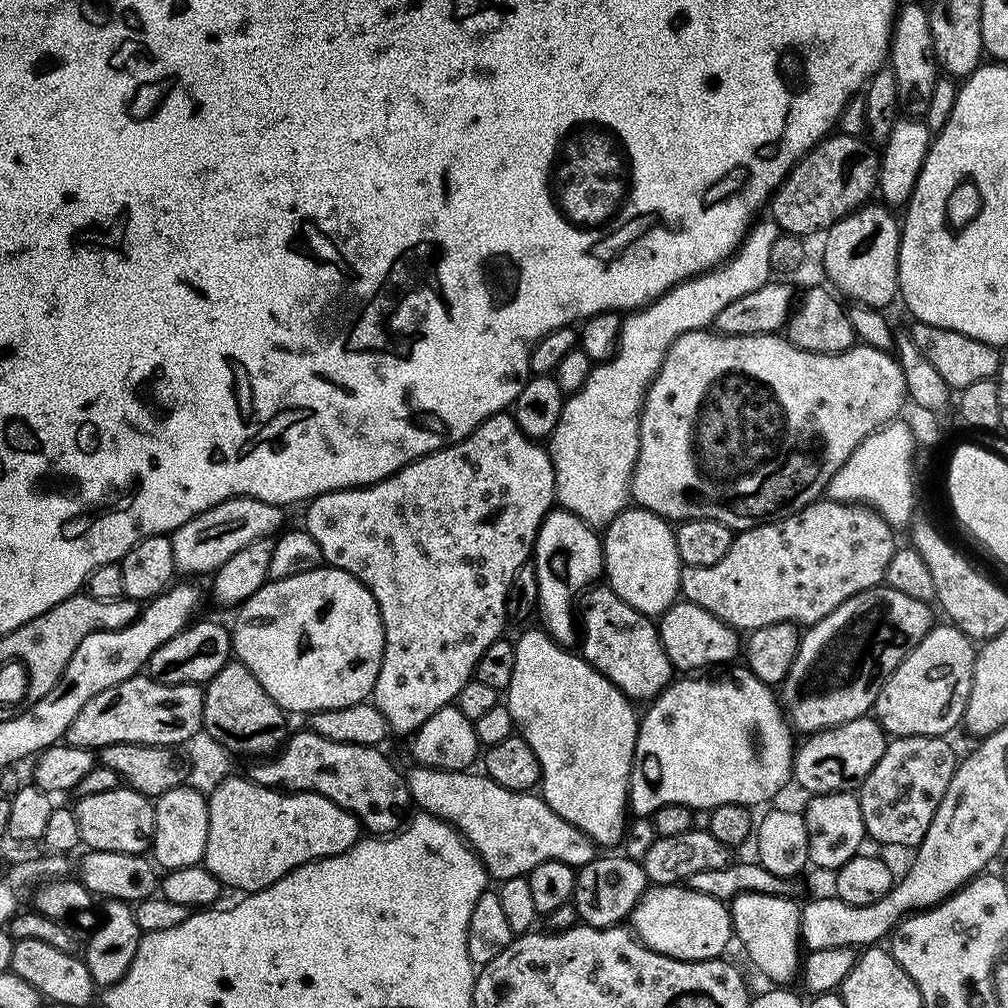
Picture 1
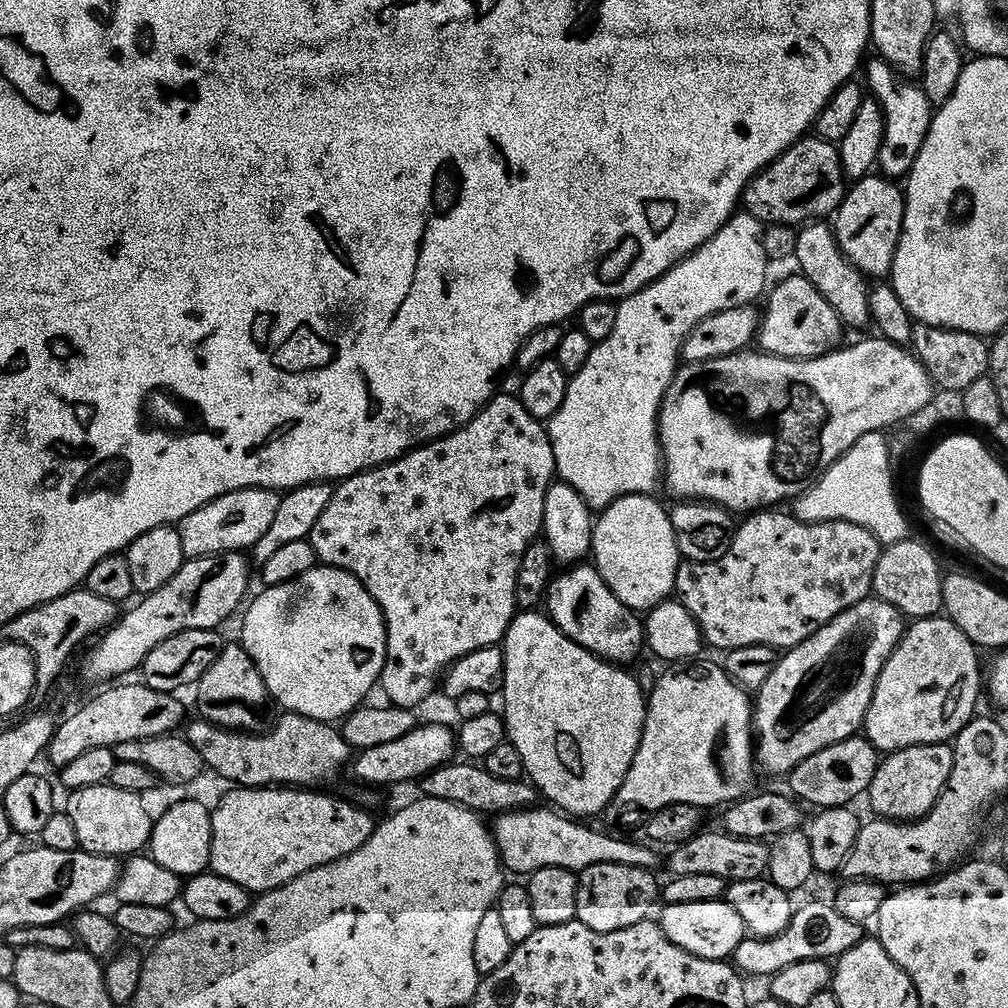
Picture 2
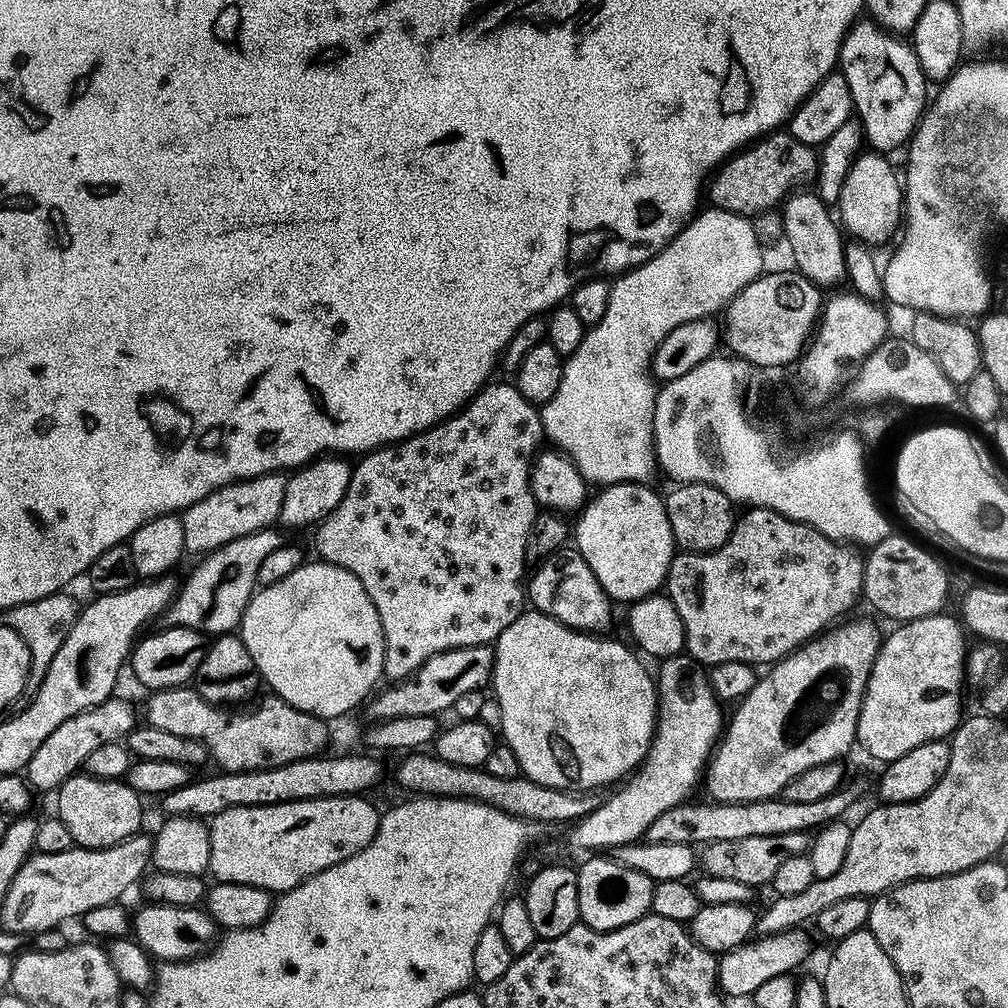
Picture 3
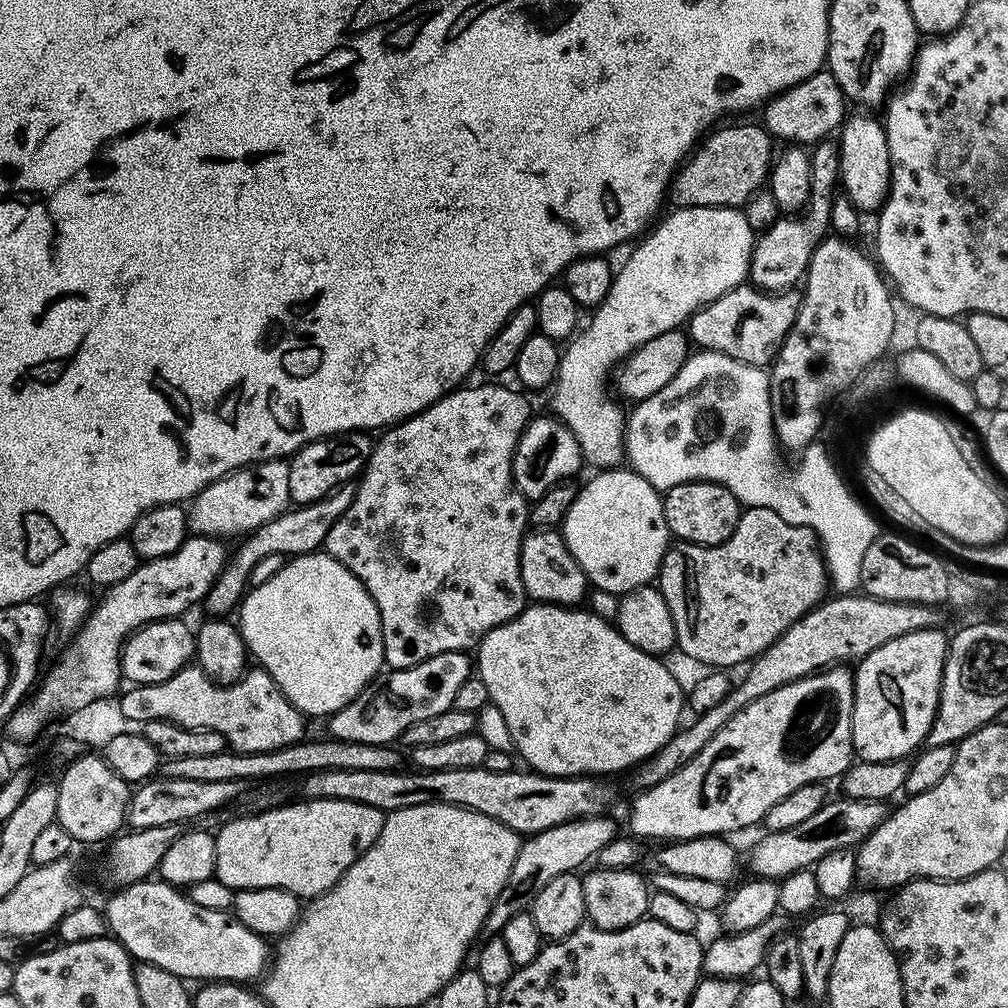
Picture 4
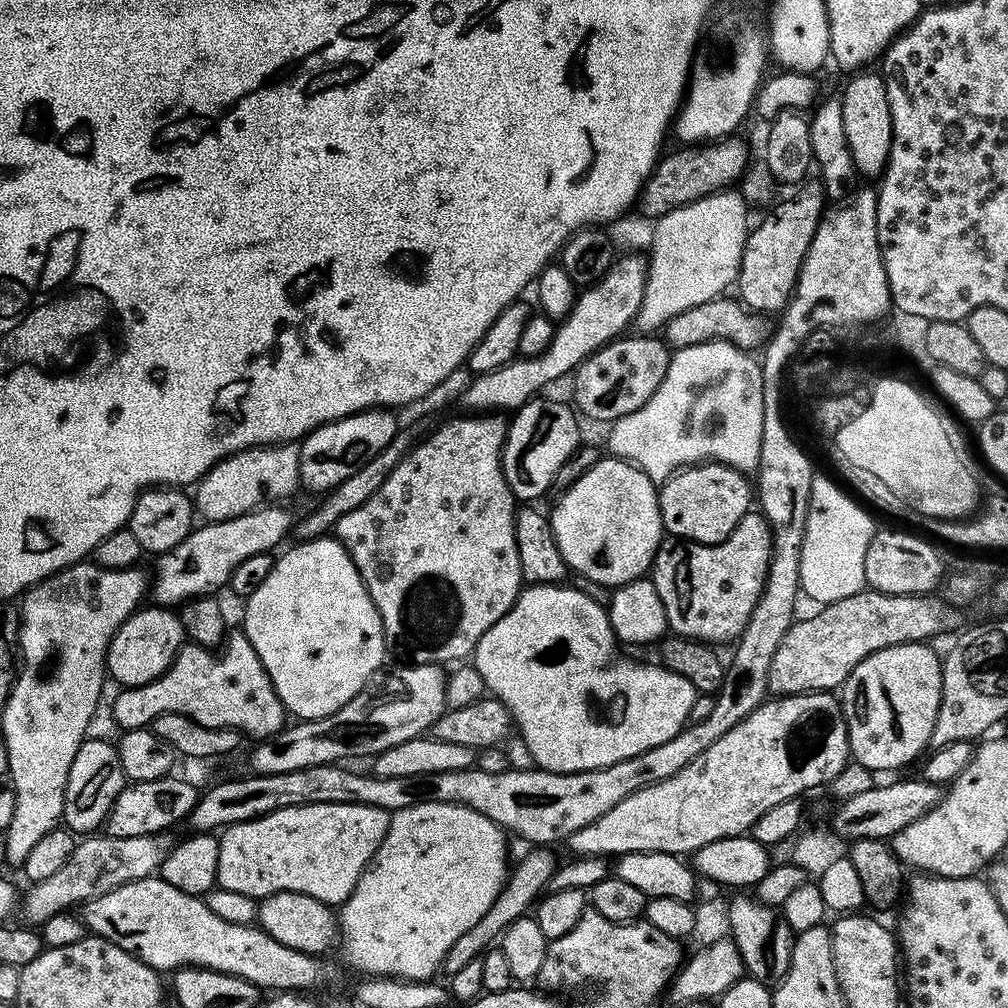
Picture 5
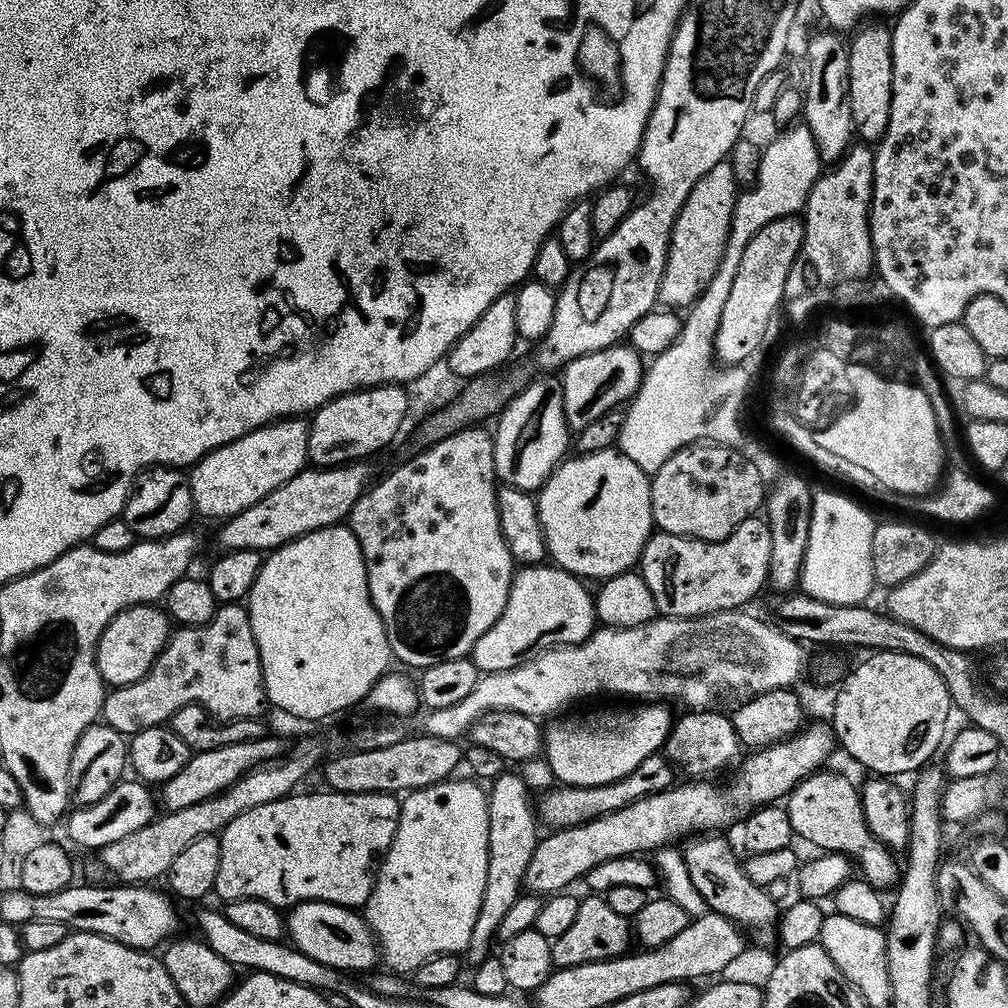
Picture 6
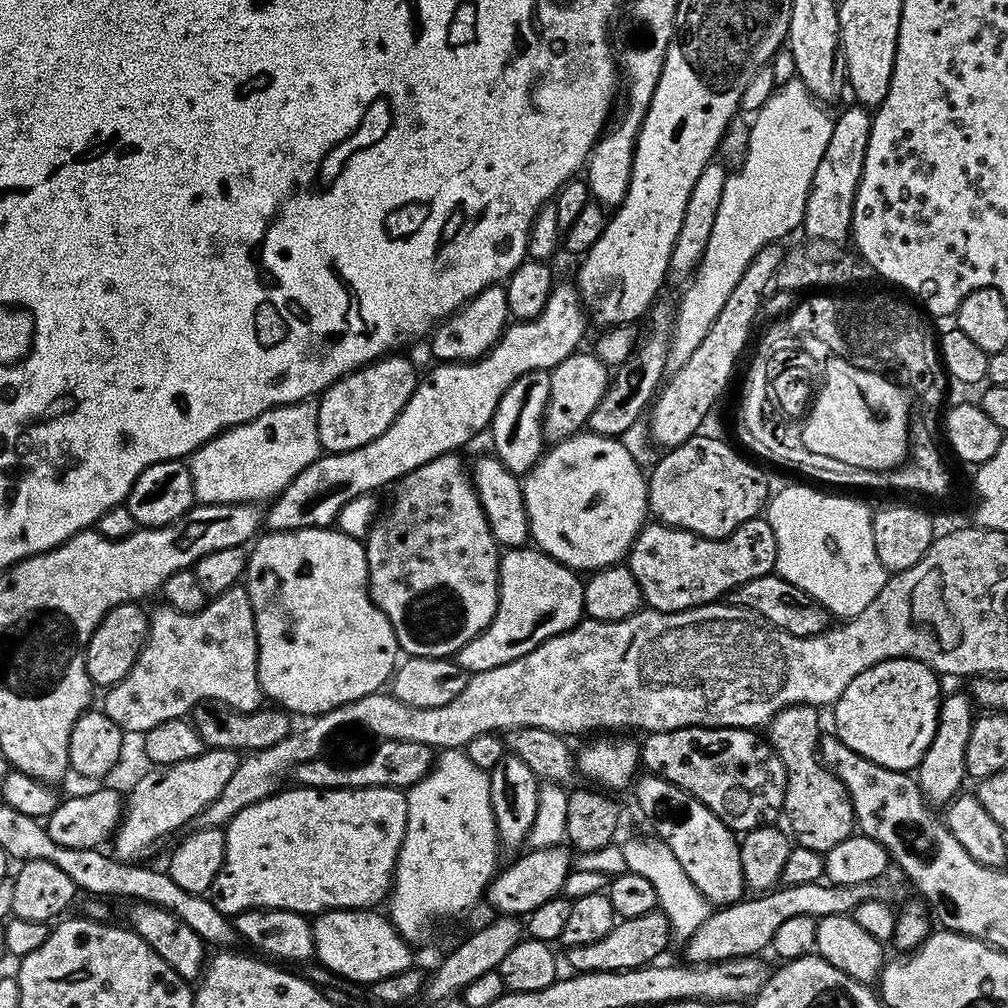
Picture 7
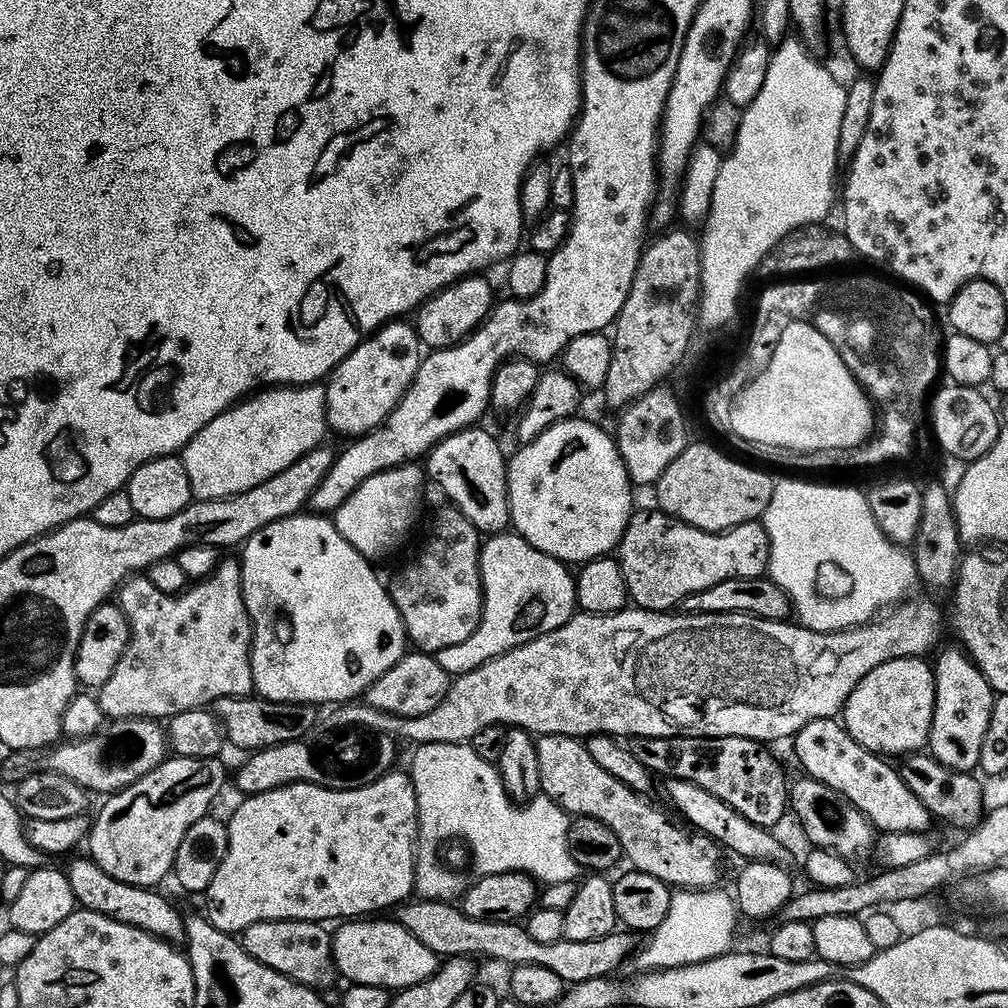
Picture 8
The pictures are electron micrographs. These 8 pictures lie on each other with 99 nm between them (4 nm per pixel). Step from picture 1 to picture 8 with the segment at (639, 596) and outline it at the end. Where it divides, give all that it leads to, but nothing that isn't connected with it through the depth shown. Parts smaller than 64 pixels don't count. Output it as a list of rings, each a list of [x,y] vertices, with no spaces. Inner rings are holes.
[[[569,418],[551,424],[538,438],[529,444],[520,444],[517,452],[507,457],[511,527],[527,544],[561,562],[587,562],[609,555],[619,545],[634,511],[634,485],[628,479],[615,439],[609,433],[607,436],[598,425],[580,419]]]

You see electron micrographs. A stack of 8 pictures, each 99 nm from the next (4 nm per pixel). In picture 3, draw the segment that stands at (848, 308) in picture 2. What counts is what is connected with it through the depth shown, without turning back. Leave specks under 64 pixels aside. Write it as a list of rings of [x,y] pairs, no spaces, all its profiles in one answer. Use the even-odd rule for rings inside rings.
[[[797,190],[791,193],[784,201],[781,212],[783,214],[783,230],[784,230],[784,242],[788,244],[792,258],[795,262],[793,264],[797,271],[803,273],[808,280],[813,281],[817,287],[826,288],[826,286],[832,286],[841,282],[847,277],[845,270],[845,252],[844,252],[844,236],[839,226],[839,223],[835,220],[835,217],[830,216],[829,207],[820,199],[817,193],[813,191],[804,192],[808,190]]]

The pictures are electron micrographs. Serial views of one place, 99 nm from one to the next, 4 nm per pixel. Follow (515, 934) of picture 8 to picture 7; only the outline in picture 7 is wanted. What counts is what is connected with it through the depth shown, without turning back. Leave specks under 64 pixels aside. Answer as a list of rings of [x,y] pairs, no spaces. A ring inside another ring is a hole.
[[[662,911],[651,912],[650,914],[638,914],[638,918],[626,918],[625,920],[617,919],[612,925],[610,934],[606,934],[606,938],[598,938],[598,942],[590,942],[582,946],[574,946],[567,949],[568,964],[573,973],[581,972],[625,972],[631,968],[646,968],[649,964],[657,963],[661,959],[660,956],[668,948],[668,943],[673,943],[672,926],[666,914]]]

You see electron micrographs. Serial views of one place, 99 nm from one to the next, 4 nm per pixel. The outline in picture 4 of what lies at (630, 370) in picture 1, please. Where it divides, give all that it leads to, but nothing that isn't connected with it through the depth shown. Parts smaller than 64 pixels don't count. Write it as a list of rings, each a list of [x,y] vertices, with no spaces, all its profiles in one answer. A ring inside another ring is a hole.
[[[677,208],[669,213],[664,221],[661,219],[635,245],[637,248],[629,254],[628,261],[621,268],[619,265],[618,271],[612,277],[610,294],[600,307],[591,313],[592,321],[589,324],[587,321],[582,331],[567,341],[566,347],[560,353],[560,365],[554,381],[556,393],[552,396],[551,411],[557,420],[572,431],[580,447],[581,457],[587,463],[589,460],[596,470],[611,470],[623,465],[626,460],[626,412],[608,397],[610,377],[616,369],[631,352],[650,342],[650,338],[658,338],[658,334],[666,334],[666,330],[680,328],[692,319],[692,315],[699,308],[714,302],[722,294],[734,290],[749,279],[748,267],[752,261],[754,233],[741,209]]]

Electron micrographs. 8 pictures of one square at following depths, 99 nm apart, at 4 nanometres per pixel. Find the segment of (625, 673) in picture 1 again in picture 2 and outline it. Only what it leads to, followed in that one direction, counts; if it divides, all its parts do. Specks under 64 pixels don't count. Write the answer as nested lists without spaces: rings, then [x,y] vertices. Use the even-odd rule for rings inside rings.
[[[577,562],[553,575],[546,591],[546,615],[554,626],[558,626],[558,630],[562,630],[562,634],[566,634],[566,638],[613,664],[631,665],[631,660],[640,651],[645,651],[641,617],[627,608],[610,586],[606,586],[591,562]]]

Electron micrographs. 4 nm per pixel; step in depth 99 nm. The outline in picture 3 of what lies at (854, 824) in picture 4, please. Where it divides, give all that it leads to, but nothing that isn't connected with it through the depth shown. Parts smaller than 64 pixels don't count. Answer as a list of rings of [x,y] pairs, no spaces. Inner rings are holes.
[[[806,832],[790,834],[757,834],[754,838],[734,838],[734,842],[714,842],[703,845],[698,864],[707,875],[714,878],[730,878],[730,882],[746,882],[753,890],[759,884],[771,885],[774,874],[778,874],[786,858],[803,856],[810,847],[810,836]]]

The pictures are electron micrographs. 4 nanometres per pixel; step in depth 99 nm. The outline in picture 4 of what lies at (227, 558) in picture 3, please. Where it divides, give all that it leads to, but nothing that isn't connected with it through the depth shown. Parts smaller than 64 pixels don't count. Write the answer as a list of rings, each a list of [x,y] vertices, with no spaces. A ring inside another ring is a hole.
[[[349,482],[334,489],[330,494],[326,494],[318,502],[289,507],[280,516],[275,516],[270,522],[257,528],[255,532],[245,535],[237,543],[241,544],[229,555],[222,574],[216,579],[214,586],[202,601],[203,607],[208,607],[207,615],[212,618],[227,617],[228,611],[232,607],[233,611],[241,603],[249,587],[250,570],[254,570],[254,566],[262,562],[262,558],[268,557],[269,554],[282,554],[286,558],[295,558],[321,551],[326,542],[326,534],[330,534],[334,522],[338,522],[338,518],[346,514],[350,502],[354,502],[355,494],[356,484]]]

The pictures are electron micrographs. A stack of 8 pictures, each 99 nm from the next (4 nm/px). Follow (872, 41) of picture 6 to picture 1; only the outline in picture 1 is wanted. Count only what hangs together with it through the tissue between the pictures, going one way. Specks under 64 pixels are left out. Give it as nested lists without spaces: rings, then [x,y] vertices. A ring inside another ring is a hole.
[[[869,202],[846,218],[834,222],[834,226],[823,233],[824,272],[829,280],[827,283],[841,297],[849,296],[849,301],[857,305],[884,310],[892,299],[897,299],[902,224],[892,212],[895,211],[883,203]]]

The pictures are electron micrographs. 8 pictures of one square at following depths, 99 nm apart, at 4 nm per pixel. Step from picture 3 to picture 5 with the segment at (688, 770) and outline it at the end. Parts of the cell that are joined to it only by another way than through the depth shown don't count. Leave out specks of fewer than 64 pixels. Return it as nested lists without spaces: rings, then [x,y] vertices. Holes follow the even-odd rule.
[[[536,846],[528,852],[516,864],[516,869],[511,869],[507,875],[503,888],[500,890],[500,897],[493,902],[490,910],[478,918],[478,922],[466,934],[459,936],[446,950],[446,958],[442,965],[442,972],[445,977],[451,978],[458,974],[458,970],[463,970],[468,963],[479,959],[494,942],[499,941],[501,934],[506,930],[510,922],[514,922],[519,916],[525,915],[537,903],[538,897],[547,889],[550,878],[556,873],[558,860],[551,856],[549,849],[544,846]]]

